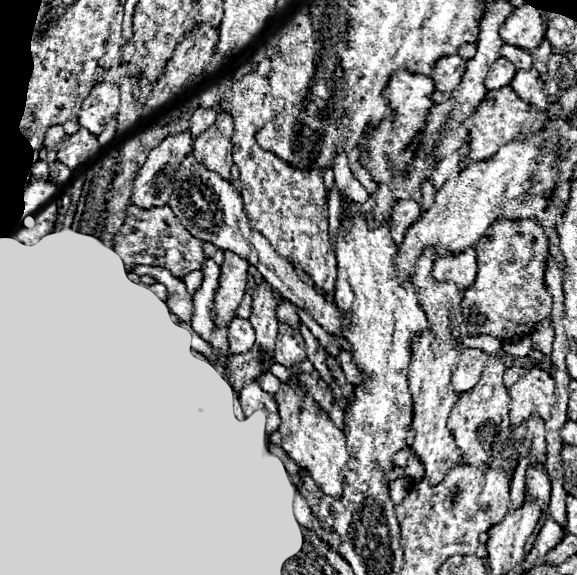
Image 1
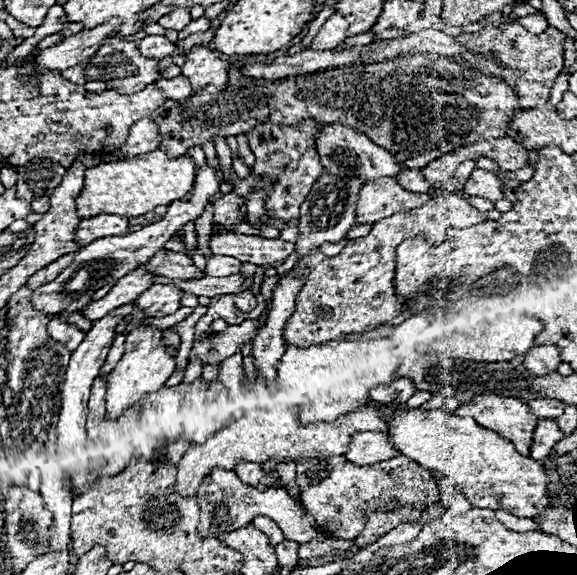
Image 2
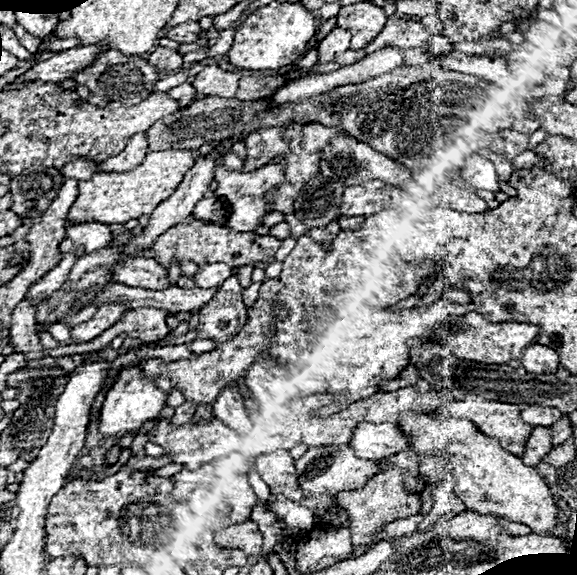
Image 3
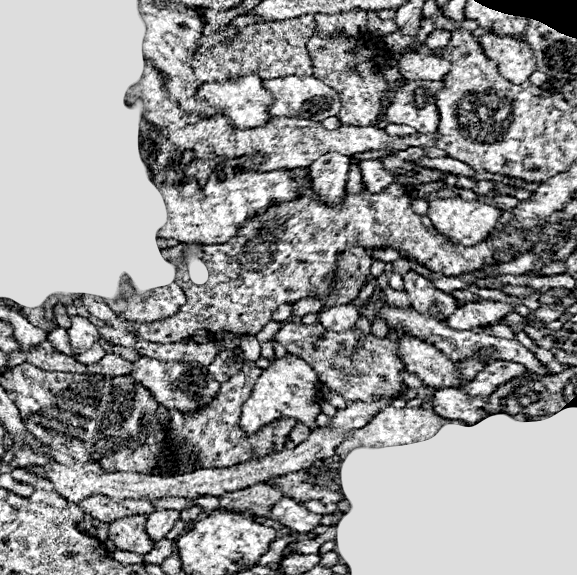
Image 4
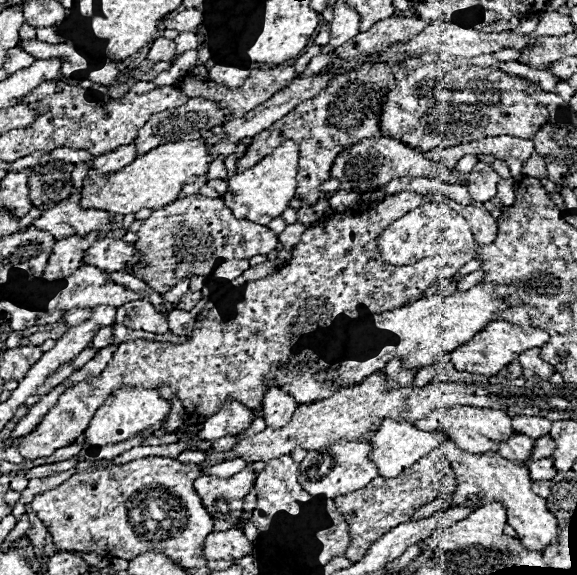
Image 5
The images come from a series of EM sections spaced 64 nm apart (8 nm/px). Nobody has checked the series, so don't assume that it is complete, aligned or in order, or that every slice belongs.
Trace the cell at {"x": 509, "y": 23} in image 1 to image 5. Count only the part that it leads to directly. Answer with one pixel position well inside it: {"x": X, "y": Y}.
{"x": 574, "y": 440}

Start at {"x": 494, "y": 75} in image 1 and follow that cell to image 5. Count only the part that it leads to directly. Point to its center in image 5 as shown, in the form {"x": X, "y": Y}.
{"x": 535, "y": 427}

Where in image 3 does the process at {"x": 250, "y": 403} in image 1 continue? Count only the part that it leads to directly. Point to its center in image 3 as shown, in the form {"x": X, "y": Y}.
{"x": 146, "y": 324}

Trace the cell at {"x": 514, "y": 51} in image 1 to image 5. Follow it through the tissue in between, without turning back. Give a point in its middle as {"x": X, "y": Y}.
{"x": 544, "y": 448}

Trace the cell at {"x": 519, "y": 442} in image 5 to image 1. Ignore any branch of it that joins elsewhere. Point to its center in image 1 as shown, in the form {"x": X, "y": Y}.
{"x": 527, "y": 83}

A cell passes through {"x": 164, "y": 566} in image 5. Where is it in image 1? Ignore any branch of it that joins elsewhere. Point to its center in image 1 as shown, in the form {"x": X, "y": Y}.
{"x": 507, "y": 540}

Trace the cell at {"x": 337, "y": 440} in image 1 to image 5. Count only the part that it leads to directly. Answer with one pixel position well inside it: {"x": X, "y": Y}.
{"x": 126, "y": 412}

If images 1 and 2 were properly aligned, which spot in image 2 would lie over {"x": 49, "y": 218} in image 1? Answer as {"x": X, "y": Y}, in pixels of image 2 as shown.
{"x": 263, "y": 50}

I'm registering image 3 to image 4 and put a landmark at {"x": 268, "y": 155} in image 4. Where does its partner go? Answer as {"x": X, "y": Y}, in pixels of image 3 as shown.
{"x": 346, "y": 400}

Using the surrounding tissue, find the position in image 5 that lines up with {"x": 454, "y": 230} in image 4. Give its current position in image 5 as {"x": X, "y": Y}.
{"x": 137, "y": 391}

